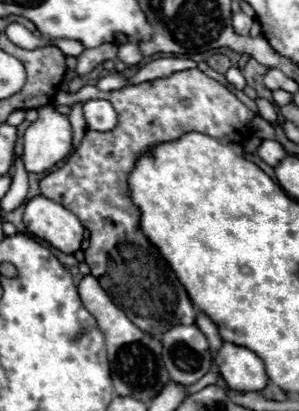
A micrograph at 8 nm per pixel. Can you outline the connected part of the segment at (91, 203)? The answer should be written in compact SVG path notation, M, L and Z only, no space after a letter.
M188 69L188 71L172 73L170 77L146 81L140 85L126 85L122 89L108 91L108 93L100 91L94 85L84 85L78 93L58 91L54 95L52 103L54 105L74 105L78 101L84 103L88 99L110 101L118 113L118 125L106 133L86 131L80 147L74 149L74 153L68 157L68 161L60 169L52 171L50 175L46 175L40 181L40 193L44 197L60 203L62 207L72 211L80 219L80 223L90 231L90 237L92 237L90 247L84 251L86 263L90 265L92 275L98 279L102 289L112 297L112 301L118 307L122 307L126 317L140 331L146 331L148 335L162 339L164 331L168 331L172 325L192 325L196 321L198 311L192 305L186 289L182 287L182 283L178 281L174 271L170 269L170 265L158 253L158 249L142 235L140 211L136 209L136 205L128 197L128 185L126 185L128 173L132 171L138 155L150 151L154 145L158 145L162 141L174 141L180 135L190 133L190 131L202 131L204 135L210 135L210 137L220 139L224 143L240 143L242 139L246 139L250 135L248 123L254 117L254 113L226 85L218 83L216 79L210 79L200 69Z

